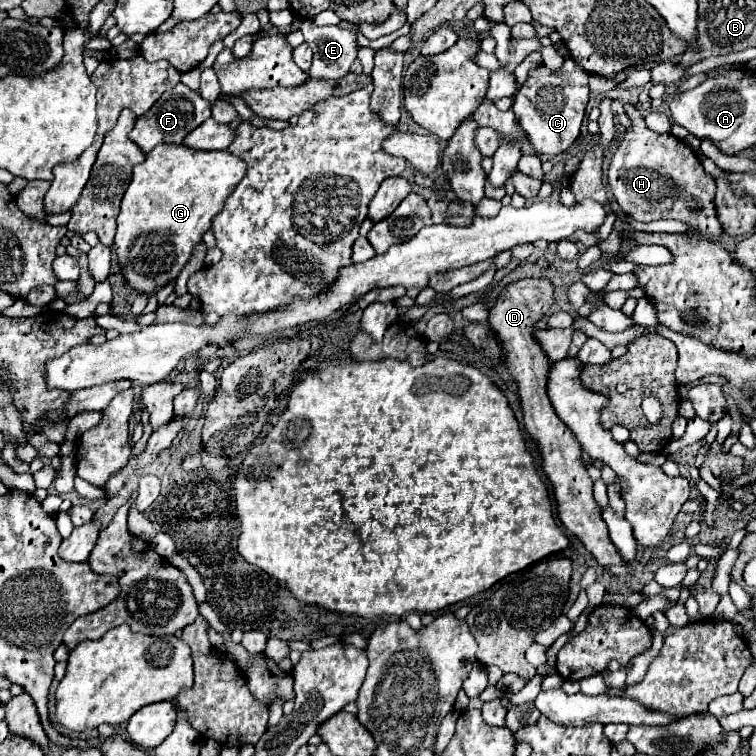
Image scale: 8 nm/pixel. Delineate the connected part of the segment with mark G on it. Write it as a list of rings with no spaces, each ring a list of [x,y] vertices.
[[[157,145],[147,153],[145,161],[133,167],[133,179],[123,195],[121,211],[117,217],[117,257],[123,275],[131,287],[139,293],[155,293],[165,283],[177,279],[183,265],[189,261],[191,251],[201,243],[203,233],[211,227],[211,219],[221,211],[225,199],[231,195],[235,185],[245,177],[247,165],[243,159],[229,151],[197,151],[187,145]]]

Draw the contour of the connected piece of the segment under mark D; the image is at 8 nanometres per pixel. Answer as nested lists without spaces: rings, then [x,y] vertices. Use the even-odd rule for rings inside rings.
[[[521,279],[515,283],[509,283],[497,297],[495,305],[489,313],[489,323],[493,331],[497,333],[499,341],[505,349],[505,365],[509,373],[515,377],[519,385],[519,397],[521,407],[525,415],[525,429],[531,435],[531,439],[537,443],[537,449],[541,453],[541,467],[547,475],[547,479],[553,485],[553,495],[557,503],[557,515],[561,525],[573,533],[585,549],[595,557],[595,561],[609,571],[609,575],[617,577],[619,583],[627,583],[631,579],[631,569],[625,559],[621,559],[619,551],[613,547],[607,525],[601,519],[601,509],[593,499],[593,481],[587,475],[587,469],[581,461],[581,445],[575,439],[575,435],[569,431],[565,423],[557,417],[553,411],[551,399],[547,395],[547,375],[549,375],[549,357],[545,351],[541,351],[541,345],[537,339],[533,339],[535,325],[545,317],[549,307],[553,305],[553,293],[555,287],[549,279]]]

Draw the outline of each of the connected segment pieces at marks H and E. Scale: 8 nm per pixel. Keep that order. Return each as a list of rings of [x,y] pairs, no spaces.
[[[625,103],[625,113],[631,121],[631,127],[625,131],[621,145],[613,153],[607,179],[609,187],[623,207],[625,213],[635,217],[637,221],[653,221],[653,219],[677,219],[683,223],[691,223],[695,237],[705,239],[721,239],[723,229],[717,221],[717,211],[713,205],[715,199],[715,181],[705,175],[701,161],[693,153],[693,149],[673,135],[659,135],[647,129],[643,115],[635,105]]]
[[[307,19],[307,21],[303,21],[301,33],[305,35],[305,43],[313,49],[313,65],[309,69],[309,77],[339,79],[345,73],[349,73],[349,67],[357,59],[357,51],[359,51],[357,35],[353,31],[341,29],[341,27],[319,27],[311,19]]]

